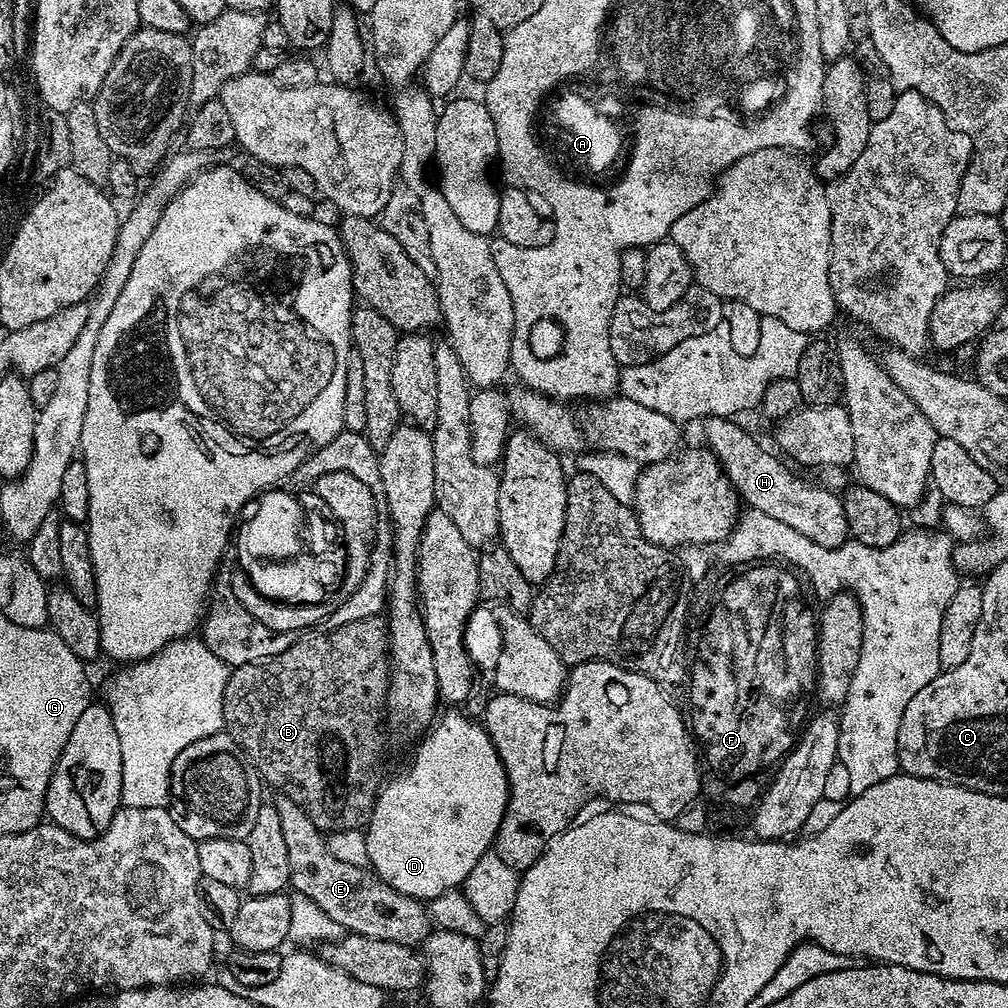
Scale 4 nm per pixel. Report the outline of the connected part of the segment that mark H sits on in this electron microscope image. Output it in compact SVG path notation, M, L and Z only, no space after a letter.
M709 416L702 427L708 439L707 447L720 461L741 501L751 511L778 518L778 522L786 522L786 526L794 526L798 534L806 534L806 538L818 542L818 546L841 548L849 543L850 531L843 499L827 486L807 484L802 477L795 476L779 455L771 456L742 425L736 423L740 422L726 416Z

